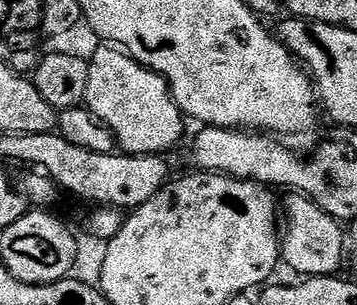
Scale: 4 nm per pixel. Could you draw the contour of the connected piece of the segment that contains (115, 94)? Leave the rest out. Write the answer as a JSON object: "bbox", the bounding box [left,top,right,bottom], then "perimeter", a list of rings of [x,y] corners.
{"bbox":[84,46,184,156],"perimeter":[[[99,46],[94,56],[89,56],[90,72],[88,89],[84,105],[96,118],[114,134],[114,142],[128,155],[161,155],[165,156],[182,139],[184,116],[176,101],[170,96],[170,87],[166,80],[155,71],[148,70],[125,51],[113,46]]]}

